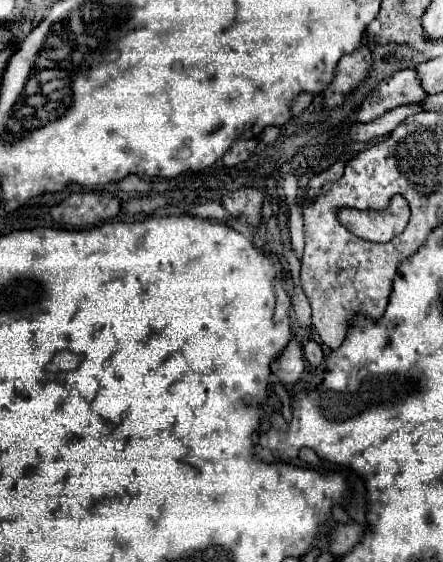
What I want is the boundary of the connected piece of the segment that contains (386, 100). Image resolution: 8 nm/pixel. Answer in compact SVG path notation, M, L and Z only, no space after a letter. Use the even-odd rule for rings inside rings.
M404 69L394 73L388 79L382 79L360 103L356 111L356 119L360 123L368 123L380 115L384 115L390 109L396 109L400 105L412 105L424 99L426 93L420 89L418 77L414 69Z

